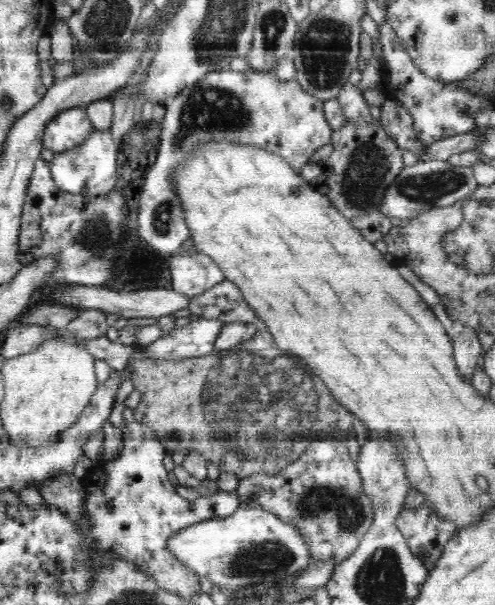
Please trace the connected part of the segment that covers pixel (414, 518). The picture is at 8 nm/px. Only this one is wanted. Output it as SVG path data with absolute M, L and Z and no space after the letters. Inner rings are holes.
M430 505L412 511L403 509L396 518L394 529L405 536L409 549L427 568L441 558L446 544L457 531L454 522L441 520Z

